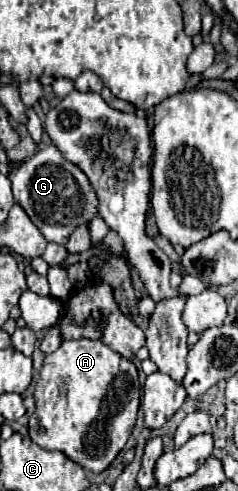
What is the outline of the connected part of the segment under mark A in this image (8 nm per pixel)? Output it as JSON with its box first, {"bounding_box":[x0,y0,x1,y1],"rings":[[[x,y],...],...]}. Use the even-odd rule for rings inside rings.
{"bounding_box":[29,338,141,474],"rings":[[[89,338],[65,340],[59,346],[59,350],[45,356],[33,396],[37,410],[29,418],[31,440],[45,450],[59,450],[67,454],[73,462],[81,464],[85,470],[99,474],[115,460],[115,456],[121,452],[135,426],[141,398],[137,366],[129,358],[123,358],[121,354],[113,352],[101,340],[89,340]]]}

